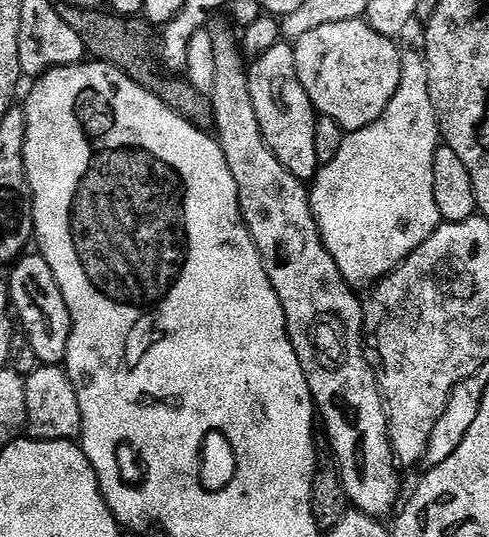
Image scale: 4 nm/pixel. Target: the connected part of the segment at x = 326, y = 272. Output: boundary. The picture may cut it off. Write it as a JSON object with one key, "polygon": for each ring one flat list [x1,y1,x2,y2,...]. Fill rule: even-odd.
{"polygon":[[224,18,222,19,217,19,214,23,212,20,207,27,211,46,215,49,215,85,211,96,215,138,223,149,223,157,227,157,227,169,231,169,231,177,235,177,241,216,249,227,267,277,279,297,279,305,283,305,287,333,299,357,299,365,303,365,307,385,313,394,316,414,320,422,321,419,325,422,325,435,329,438,329,447,333,450,334,457,337,458,335,466,337,474,341,477,345,495,349,498,350,504,365,515,385,517,393,506,394,508,398,506,399,467,393,457,393,446,389,444,389,426,385,416,385,402,381,400,381,389,377,385,374,368,371,363,369,368,369,363,365,360,365,351,361,348,363,303,360,298,357,300,358,292,345,280,343,273,339,273,339,265,335,265,331,253,327,253,323,245,309,204,306,184,294,177,265,144,265,138,259,129,259,121,255,117,255,105,251,105,246,56,242,52,234,28]]}

